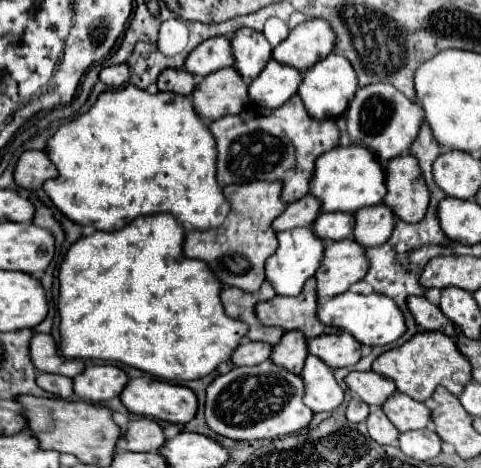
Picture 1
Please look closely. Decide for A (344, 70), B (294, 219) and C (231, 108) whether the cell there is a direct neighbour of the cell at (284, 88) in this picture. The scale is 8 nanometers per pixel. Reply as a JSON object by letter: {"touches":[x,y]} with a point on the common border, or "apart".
{"A":{"touches":[300,82]},"B":"apart","C":{"touches":[248,92]}}

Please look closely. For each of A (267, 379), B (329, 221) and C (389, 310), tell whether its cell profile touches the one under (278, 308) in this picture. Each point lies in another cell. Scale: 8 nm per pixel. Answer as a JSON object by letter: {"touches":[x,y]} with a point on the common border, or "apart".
{"A":"apart","B":"apart","C":{"touches":[324,322]}}

